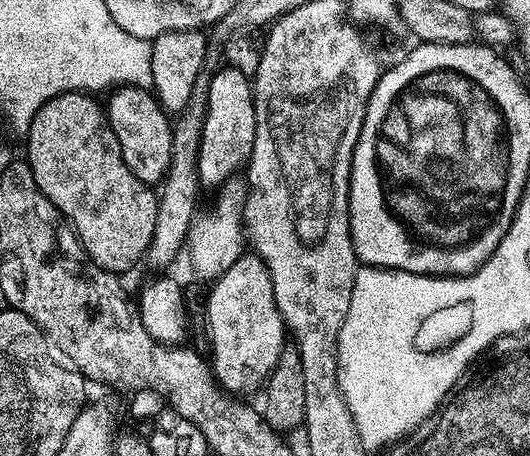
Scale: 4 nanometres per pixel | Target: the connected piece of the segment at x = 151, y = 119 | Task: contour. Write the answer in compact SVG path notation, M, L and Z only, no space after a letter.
M117 88L108 95L107 113L127 168L146 186L153 188L164 182L171 164L173 122L162 110L160 102L145 88Z

